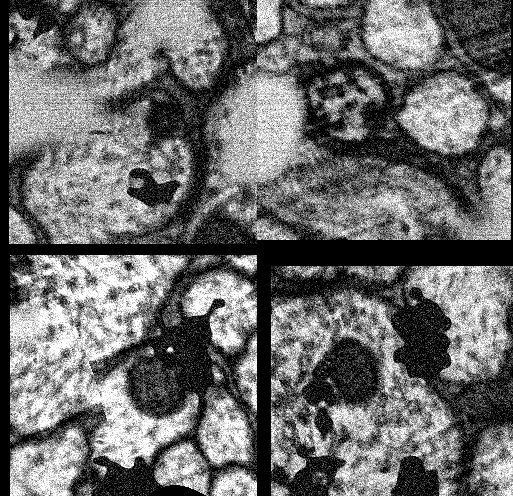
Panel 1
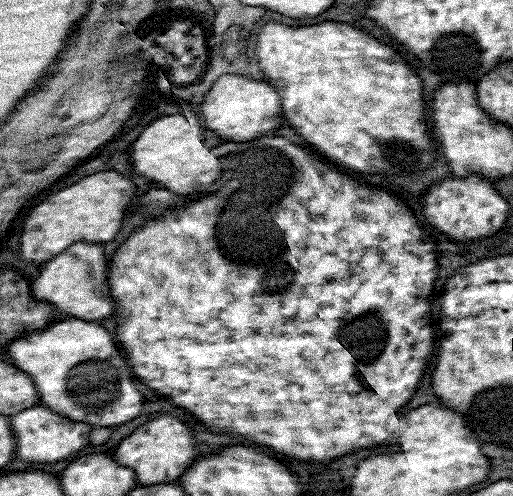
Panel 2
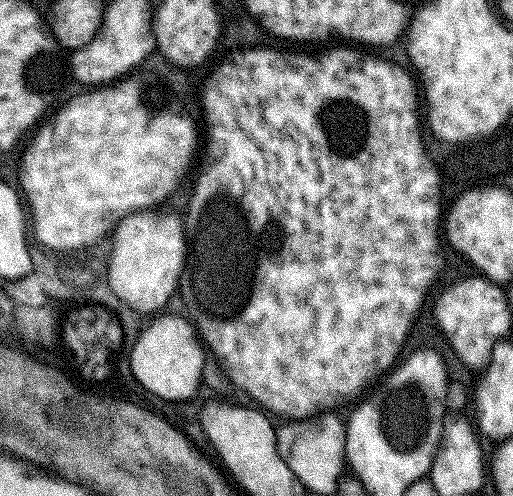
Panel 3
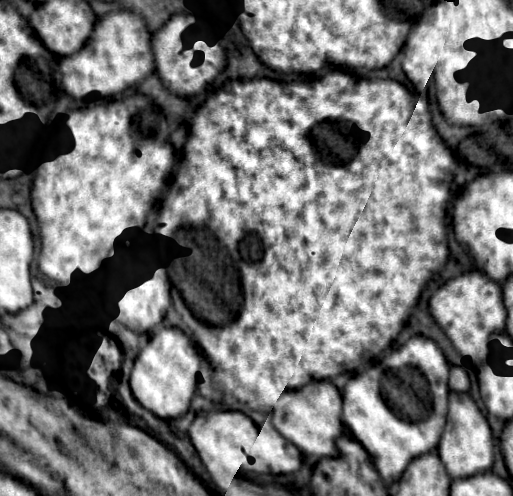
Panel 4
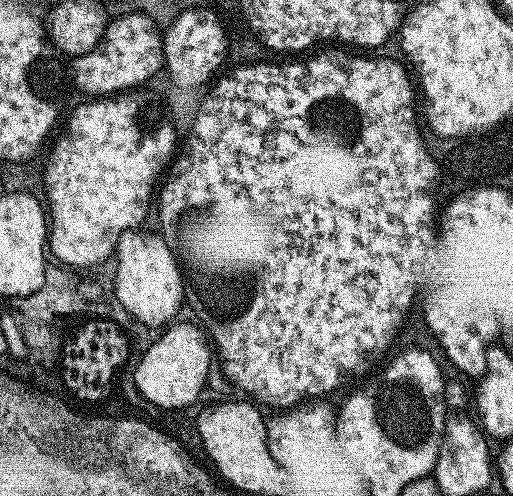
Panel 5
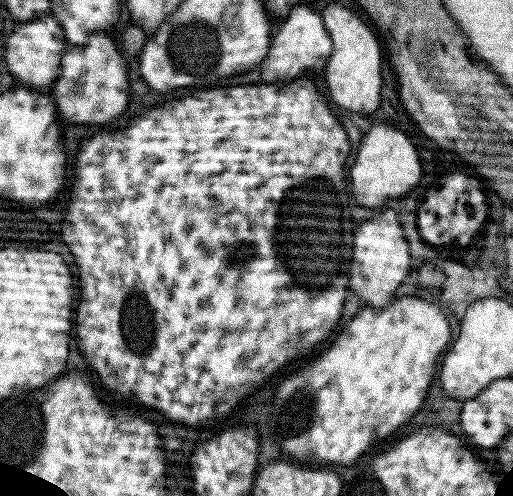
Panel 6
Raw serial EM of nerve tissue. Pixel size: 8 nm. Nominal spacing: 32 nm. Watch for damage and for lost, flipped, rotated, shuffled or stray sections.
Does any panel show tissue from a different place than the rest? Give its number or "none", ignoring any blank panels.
none

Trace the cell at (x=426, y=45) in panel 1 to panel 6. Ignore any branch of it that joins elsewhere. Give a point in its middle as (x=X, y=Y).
(x=380, y=257)

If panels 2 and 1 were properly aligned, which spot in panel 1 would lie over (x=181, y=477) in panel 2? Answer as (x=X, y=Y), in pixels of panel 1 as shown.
(x=250, y=279)

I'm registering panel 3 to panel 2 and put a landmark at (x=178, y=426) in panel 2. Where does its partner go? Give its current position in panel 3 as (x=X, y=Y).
(x=445, y=296)

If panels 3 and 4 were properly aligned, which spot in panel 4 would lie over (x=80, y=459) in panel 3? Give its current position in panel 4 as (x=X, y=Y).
(x=88, y=482)

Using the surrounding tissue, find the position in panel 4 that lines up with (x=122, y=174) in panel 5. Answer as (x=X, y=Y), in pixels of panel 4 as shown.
(x=116, y=191)

